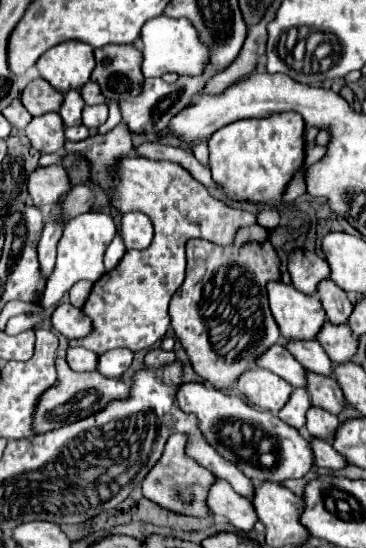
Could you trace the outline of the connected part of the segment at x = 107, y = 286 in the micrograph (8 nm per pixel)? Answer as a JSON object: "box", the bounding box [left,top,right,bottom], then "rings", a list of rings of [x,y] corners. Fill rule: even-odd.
{"box":[70,156,256,354],"rings":[[[126,156],[116,170],[118,186],[112,206],[118,212],[140,210],[148,214],[154,224],[154,240],[148,248],[136,250],[134,254],[128,250],[120,264],[94,284],[82,308],[82,312],[92,318],[94,332],[82,340],[70,340],[70,346],[84,346],[96,354],[104,354],[112,348],[138,352],[158,344],[170,328],[170,298],[184,282],[186,242],[190,238],[204,238],[218,246],[228,246],[240,228],[256,224],[254,214],[230,208],[212,198],[208,190],[180,164]]]}

